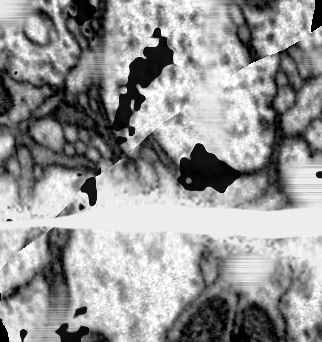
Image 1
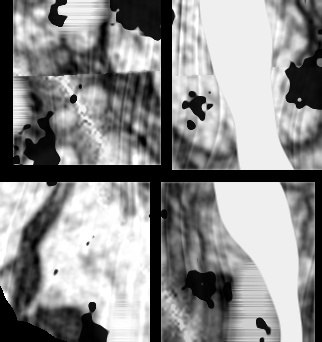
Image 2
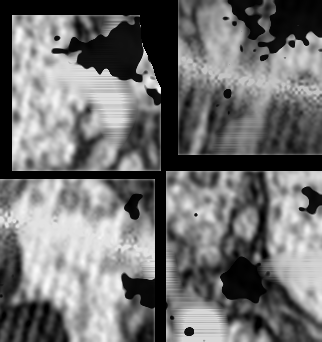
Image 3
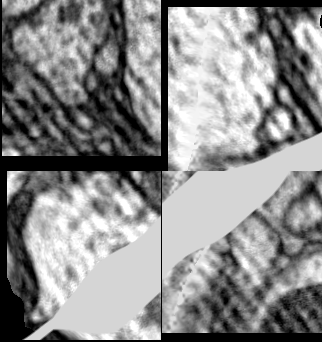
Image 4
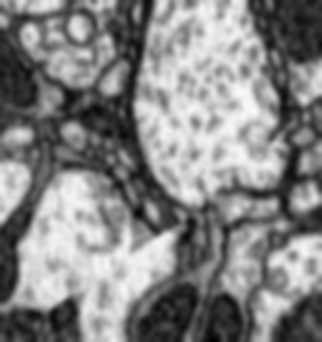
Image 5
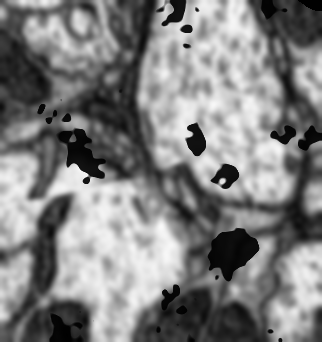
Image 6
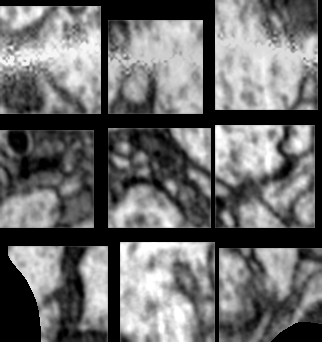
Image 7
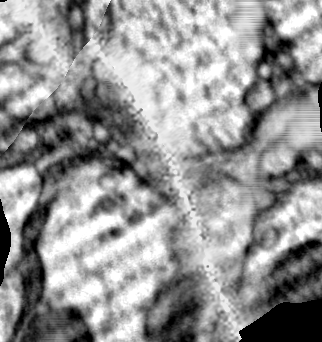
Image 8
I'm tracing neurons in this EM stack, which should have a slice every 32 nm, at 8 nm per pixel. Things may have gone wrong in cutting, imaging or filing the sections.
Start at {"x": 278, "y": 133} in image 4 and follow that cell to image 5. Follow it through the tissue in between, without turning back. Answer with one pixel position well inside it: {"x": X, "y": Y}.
{"x": 304, "y": 137}

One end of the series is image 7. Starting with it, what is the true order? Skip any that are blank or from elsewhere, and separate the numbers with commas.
7, 4, 3, 8, 2, 5, 1, 6

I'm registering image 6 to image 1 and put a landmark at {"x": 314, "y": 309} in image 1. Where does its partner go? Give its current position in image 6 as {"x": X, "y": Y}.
{"x": 294, "y": 317}

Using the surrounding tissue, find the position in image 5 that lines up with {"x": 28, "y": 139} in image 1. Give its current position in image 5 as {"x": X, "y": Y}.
{"x": 51, "y": 134}

